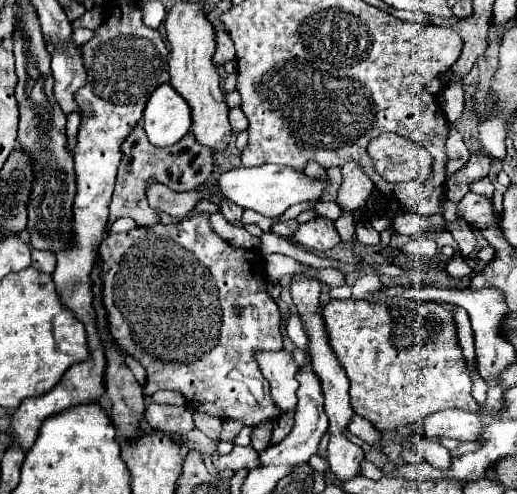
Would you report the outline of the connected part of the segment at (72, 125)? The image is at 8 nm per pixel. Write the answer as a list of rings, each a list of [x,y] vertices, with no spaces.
[[[69,113],[67,115],[67,137],[69,137],[69,149],[73,151],[75,147],[75,135],[79,131],[79,115],[77,113]]]

